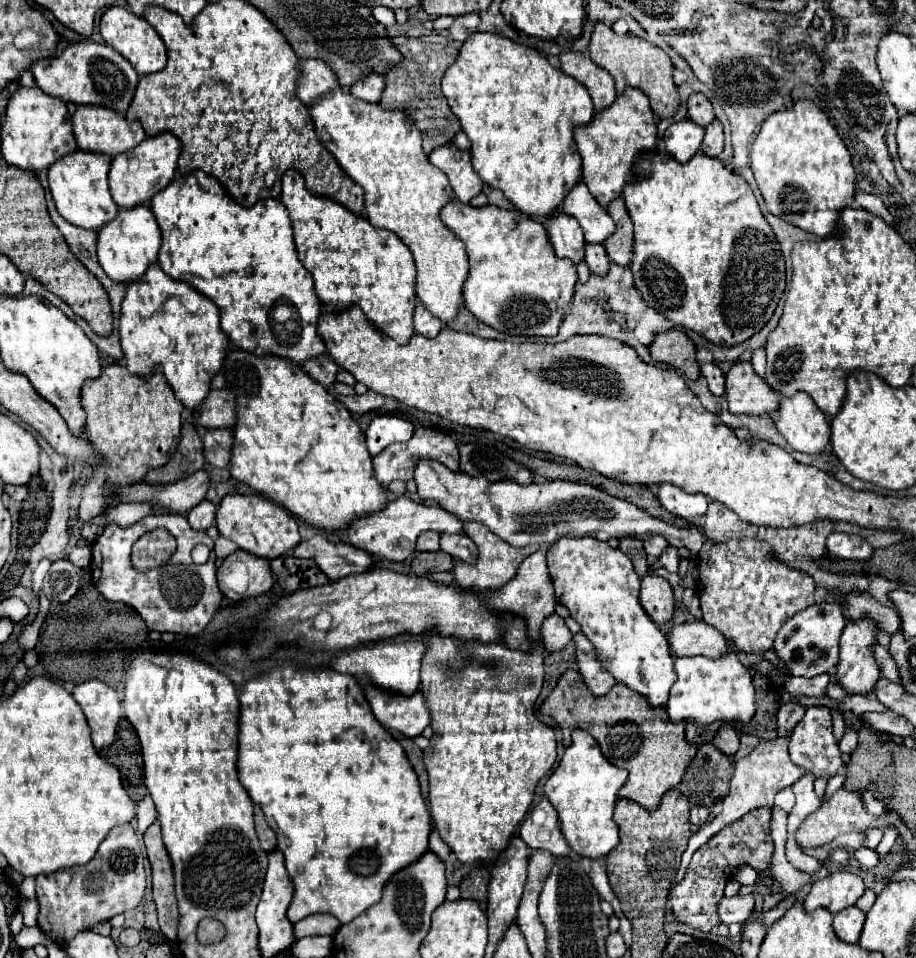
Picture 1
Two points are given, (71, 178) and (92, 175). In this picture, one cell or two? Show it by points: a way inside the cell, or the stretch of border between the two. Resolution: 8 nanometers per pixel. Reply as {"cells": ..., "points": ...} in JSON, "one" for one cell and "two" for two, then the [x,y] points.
{"cells":"one","points":[[82,180]]}

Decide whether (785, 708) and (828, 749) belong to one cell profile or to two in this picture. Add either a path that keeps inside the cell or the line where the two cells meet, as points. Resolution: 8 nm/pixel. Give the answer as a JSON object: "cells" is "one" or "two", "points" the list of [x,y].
{"cells":"two","points":[[789,734],[791,734],[791,732],[794,730],[794,727],[802,720],[802,717],[804,717],[807,708]]}

